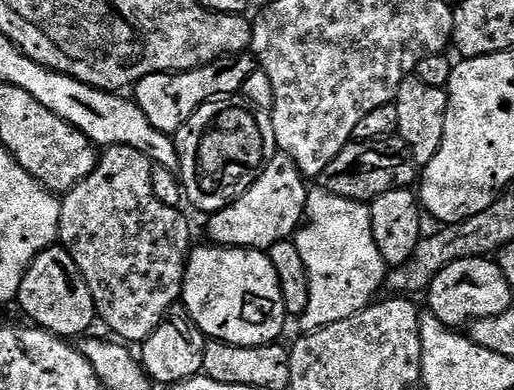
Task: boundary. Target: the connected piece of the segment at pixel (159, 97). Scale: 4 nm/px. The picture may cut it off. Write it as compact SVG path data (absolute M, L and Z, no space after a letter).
M250 51L238 52L235 56L214 60L188 72L149 74L134 84L133 99L141 114L149 118L152 126L157 126L157 130L162 132L175 134L202 104L216 98L231 98L242 93L245 78L249 78L249 74L256 71L257 61L254 55Z

